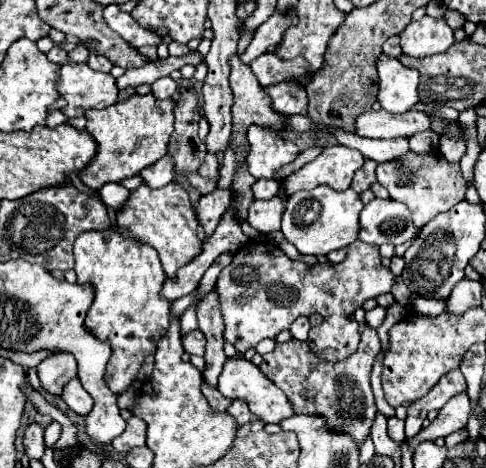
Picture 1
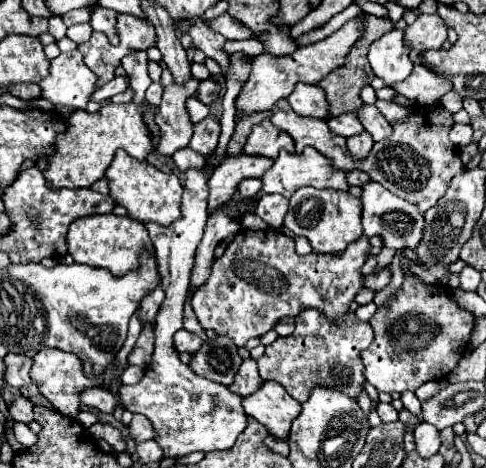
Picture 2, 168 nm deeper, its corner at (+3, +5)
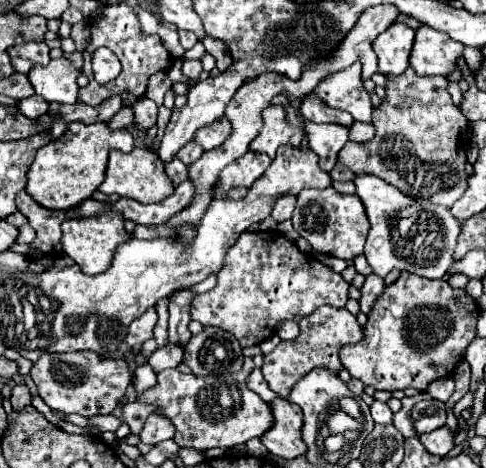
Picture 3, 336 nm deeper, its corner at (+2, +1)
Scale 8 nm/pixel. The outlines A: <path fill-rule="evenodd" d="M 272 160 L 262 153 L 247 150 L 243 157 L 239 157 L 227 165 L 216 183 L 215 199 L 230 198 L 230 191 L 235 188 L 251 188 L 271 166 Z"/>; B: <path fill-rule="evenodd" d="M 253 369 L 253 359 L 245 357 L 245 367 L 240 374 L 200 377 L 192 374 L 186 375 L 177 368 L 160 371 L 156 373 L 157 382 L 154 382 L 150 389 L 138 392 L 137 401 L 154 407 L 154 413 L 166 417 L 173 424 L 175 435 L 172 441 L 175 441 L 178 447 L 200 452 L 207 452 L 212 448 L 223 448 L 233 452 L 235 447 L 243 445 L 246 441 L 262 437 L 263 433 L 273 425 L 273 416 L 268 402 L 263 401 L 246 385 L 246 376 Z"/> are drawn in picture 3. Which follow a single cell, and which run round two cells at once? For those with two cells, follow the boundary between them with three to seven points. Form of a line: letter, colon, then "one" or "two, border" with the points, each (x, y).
A: one
B: one

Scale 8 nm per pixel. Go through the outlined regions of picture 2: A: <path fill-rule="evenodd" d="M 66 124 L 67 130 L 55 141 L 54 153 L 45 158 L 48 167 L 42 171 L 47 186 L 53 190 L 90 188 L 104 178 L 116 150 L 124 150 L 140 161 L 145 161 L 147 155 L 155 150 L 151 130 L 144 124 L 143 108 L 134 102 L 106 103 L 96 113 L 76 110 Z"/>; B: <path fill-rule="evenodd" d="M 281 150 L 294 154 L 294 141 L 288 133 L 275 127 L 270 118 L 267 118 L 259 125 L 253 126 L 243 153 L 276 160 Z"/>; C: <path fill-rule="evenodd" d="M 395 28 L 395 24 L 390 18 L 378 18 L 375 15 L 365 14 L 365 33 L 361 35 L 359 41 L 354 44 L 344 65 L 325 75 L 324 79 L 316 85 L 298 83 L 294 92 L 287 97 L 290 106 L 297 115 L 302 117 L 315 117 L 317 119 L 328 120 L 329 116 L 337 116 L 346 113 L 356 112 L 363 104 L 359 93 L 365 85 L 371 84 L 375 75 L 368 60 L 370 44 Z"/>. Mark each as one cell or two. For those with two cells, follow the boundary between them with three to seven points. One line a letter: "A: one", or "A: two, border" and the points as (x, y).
A: one
B: one
C: two, border (317, 84), (324, 92), (324, 97), (329, 105), (329, 115)

